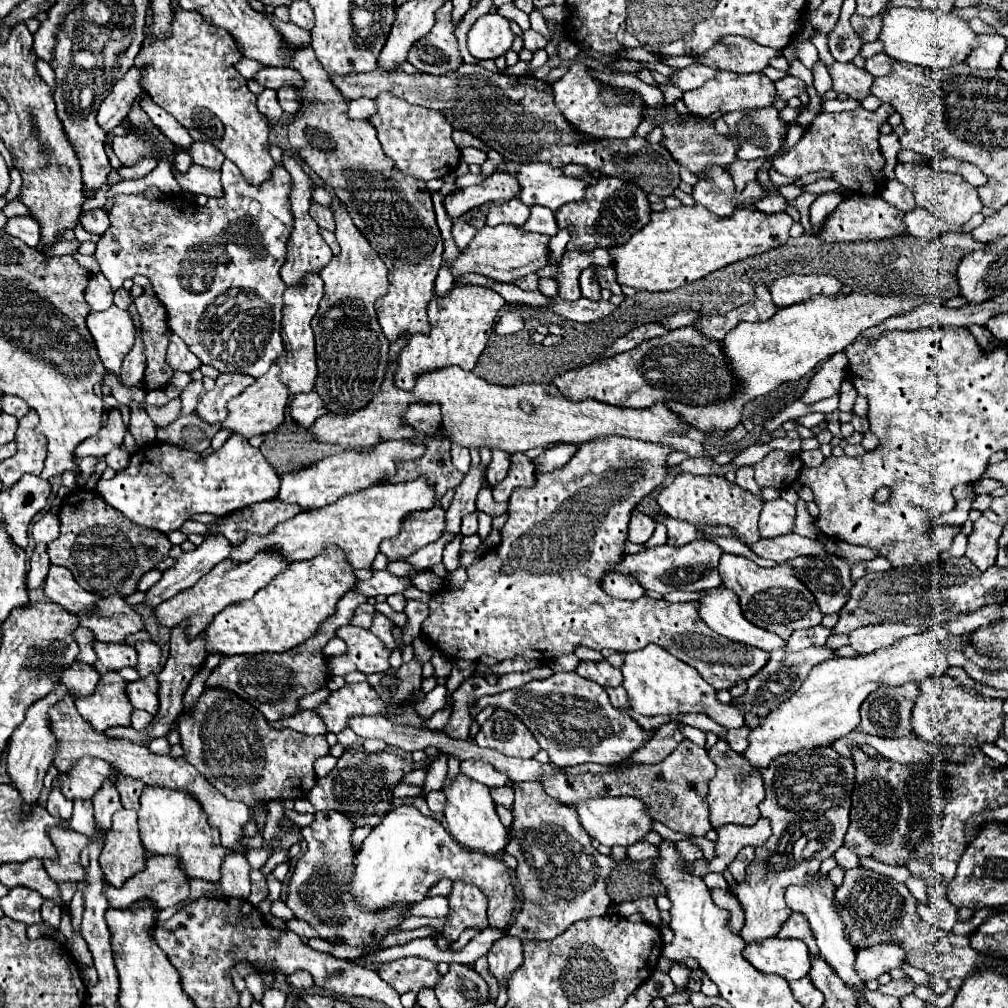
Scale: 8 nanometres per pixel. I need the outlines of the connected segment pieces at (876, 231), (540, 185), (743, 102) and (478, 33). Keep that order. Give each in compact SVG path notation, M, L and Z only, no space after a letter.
M848 195L842 203L830 213L822 231L818 231L818 239L824 243L854 243L854 241L880 241L890 237L900 237L906 233L904 213L886 203L880 195Z
M500 163L500 165L496 167L496 171L514 175L514 177L518 179L520 191L518 191L516 199L520 199L522 203L526 203L528 207L532 207L532 205L542 205L542 207L548 207L548 209L552 209L552 211L558 211L562 205L566 205L566 203L570 203L570 201L580 201L580 199L584 199L586 183L584 183L582 179L566 177L560 167L550 167L548 163Z
M718 71L718 75L710 81L706 81L702 87L686 91L682 101L692 113L698 115L712 115L716 111L730 113L730 111L744 111L744 109L762 109L762 107L772 107L774 105L774 83L766 79L764 73L728 73L728 71Z
M488 13L478 17L468 33L468 51L474 59L496 59L502 57L514 41L510 21L498 13Z

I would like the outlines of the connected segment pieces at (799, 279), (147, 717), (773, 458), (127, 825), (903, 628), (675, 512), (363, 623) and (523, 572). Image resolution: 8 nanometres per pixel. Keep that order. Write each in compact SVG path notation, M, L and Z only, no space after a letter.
M790 275L774 281L770 285L772 299L776 307L788 307L794 303L804 303L814 295L834 295L842 283L830 275Z
M132 709L132 719L130 719L130 723L132 723L132 727L134 727L136 731L144 731L150 721L152 721L152 715L150 715L150 713L140 711L140 709Z
M770 451L762 461L754 465L756 469L756 483L760 487L774 487L774 489L786 489L790 487L802 469L800 455L788 453L788 451Z
M118 811L112 819L112 827L106 833L104 849L99 864L106 875L106 883L122 887L132 875L144 869L146 851L138 839L136 811Z
M882 623L882 625L870 625L870 627L860 627L852 631L850 645L858 653L874 653L878 649L892 647L900 639L908 635L916 635L926 631L924 625L894 625L894 623Z
M680 473L672 481L672 485L662 489L662 493L658 495L658 505L666 515L690 525L700 525L700 529L706 525L728 525L746 545L752 545L760 539L758 515L762 509L762 501L750 491L738 487L736 483L728 483L724 477Z
M362 603L362 605L354 611L354 615L352 615L352 619L350 619L350 625L362 627L362 629L370 629L370 625L372 625L372 615L374 615L374 607L372 607L370 603Z
M612 435L610 437L598 437L598 439L592 439L588 443L578 445L578 451L574 453L574 459L570 459L570 463L566 463L566 467L560 467L558 471L546 471L546 475L538 475L536 473L536 483L532 487L516 487L512 491L510 499L508 499L508 521L502 527L502 543L498 547L494 547L488 555L480 557L470 567L466 567L468 581L464 585L460 585L460 587L450 587L448 585L448 587L442 587L438 593L432 595L432 599L430 599L430 615L422 623L422 633L446 657L464 659L464 661L478 661L480 657L496 657L500 661L514 659L514 657L526 657L526 659L544 661L544 657L546 659L556 659L560 655L574 653L574 649L580 647L580 645L596 649L596 651L602 651L604 647L608 647L608 649L614 649L618 653L630 653L630 651L644 649L650 643L656 643L662 649L666 649L668 653L672 653L674 657L678 657L680 661L684 661L686 665L694 667L702 675L702 679L706 679L706 683L710 683L716 691L724 691L724 689L728 691L738 681L754 677L762 669L762 665L768 663L770 655L766 655L766 651L758 651L756 647L746 647L742 643L734 643L730 639L722 639L718 633L714 633L710 627L706 627L706 623L702 623L702 619L698 617L698 611L696 611L696 603L676 603L674 605L674 603L668 603L663 598L657 600L646 595L636 600L610 599L600 589L600 581L611 572L611 568L624 555L626 529L628 529L628 521L630 521L630 515L632 515L634 507L642 501L642 497L646 497L650 491L654 491L666 479L666 471L668 471L666 457L672 451L674 451L672 447L662 447L662 443L644 443L644 441L636 441L636 439L630 439L630 437L612 437Z

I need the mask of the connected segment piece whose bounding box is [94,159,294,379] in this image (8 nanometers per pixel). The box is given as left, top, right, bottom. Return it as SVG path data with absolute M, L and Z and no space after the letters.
M224 161L222 165L222 185L224 185L224 197L220 199L208 199L208 203L204 207L186 201L182 195L166 195L160 201L148 201L142 195L116 195L114 197L114 207L110 211L110 227L108 231L102 235L102 239L96 245L96 261L100 263L100 271L102 275L110 281L112 289L120 289L122 283L134 275L146 275L154 287L154 293L158 295L158 299L162 301L162 305L168 311L168 327L172 329L172 333L176 333L182 341L186 341L188 349L204 363L210 365L218 371L230 371L230 373L246 373L252 377L262 377L270 365L278 359L278 355L282 355L282 337L280 337L280 321L282 321L282 293L286 289L286 283L282 283L280 277L280 267L282 261L286 261L286 243L288 237L292 233L292 213L290 213L290 203L288 203L288 193L290 193L290 175L286 173L286 169L282 169L280 165L274 169L272 179L254 187L248 185L242 177L242 173L238 171L238 167L232 161Z

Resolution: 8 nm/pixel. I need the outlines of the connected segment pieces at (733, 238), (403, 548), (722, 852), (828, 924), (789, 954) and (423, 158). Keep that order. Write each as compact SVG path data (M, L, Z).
M702 205L696 207L678 207L678 209L664 209L660 213L652 213L650 223L638 231L630 241L626 241L622 247L610 249L616 281L620 285L634 287L636 291L672 291L676 287L688 285L696 279L706 277L708 273L722 269L730 263L736 263L740 259L758 255L758 251L770 251L778 245L782 245L790 235L792 217L786 213L762 213L756 209L734 209L730 217L718 217L712 211L706 211Z
M434 503L430 511L414 511L414 515L406 515L406 523L402 523L402 531L394 539L384 539L380 543L380 551L390 561L400 561L418 549L438 541L446 527L446 511L442 503Z
M760 817L756 825L752 827L738 827L738 825L724 825L718 829L720 839L716 841L716 857L706 863L704 859L692 861L692 873L694 875L706 875L710 871L724 871L728 863L738 855L740 849L752 845L760 847L770 837L770 821Z
M822 871L814 873L808 885L792 885L786 891L786 903L794 913L802 913L812 931L814 931L814 939L820 947L820 957L834 969L834 973L844 979L844 983L848 985L862 985L858 973L854 971L854 959L856 959L856 949L850 945L850 941L844 935L844 923L836 913L834 907L834 885L828 879L828 875L824 875Z
M770 937L758 943L748 943L742 955L754 969L766 975L780 975L788 981L802 979L810 971L808 947L800 939Z
M380 93L376 105L378 113L370 119L370 123L378 131L378 139L384 147L384 153L396 161L396 167L402 173L422 181L442 179L444 175L454 173L460 163L460 149L452 141L452 127L442 117L442 113L410 105L390 93Z

